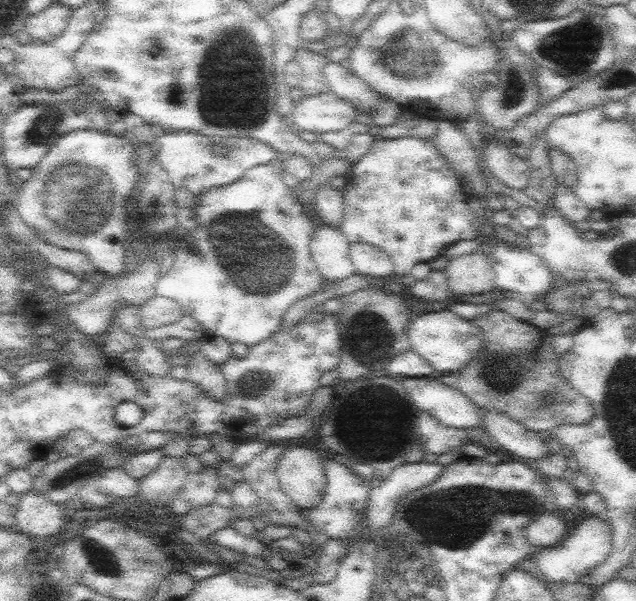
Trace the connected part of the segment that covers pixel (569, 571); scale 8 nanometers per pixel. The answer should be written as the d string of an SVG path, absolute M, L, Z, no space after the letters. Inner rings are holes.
M582 517L578 523L570 525L568 537L550 549L542 549L538 551L532 561L536 561L538 569L536 573L546 577L548 583L578 583L580 577L584 575L592 575L592 571L596 571L596 567L600 567L604 563L604 559L610 555L612 551L612 525L606 519L598 519L598 517Z

